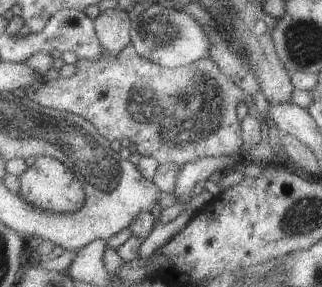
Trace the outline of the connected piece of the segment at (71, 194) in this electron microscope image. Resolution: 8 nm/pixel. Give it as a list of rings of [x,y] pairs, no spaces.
[[[47,156],[35,157],[34,163],[27,166],[19,176],[17,193],[33,207],[58,214],[76,212],[83,205],[85,199],[82,185],[77,181],[74,173],[58,159]]]

